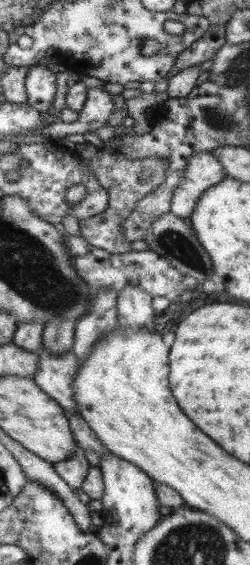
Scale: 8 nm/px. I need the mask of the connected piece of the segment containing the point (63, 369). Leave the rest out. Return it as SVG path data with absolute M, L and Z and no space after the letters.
M42 347L38 352L39 369L34 382L54 399L66 412L78 413L73 379L80 372L80 361L73 351L63 355L53 355Z

